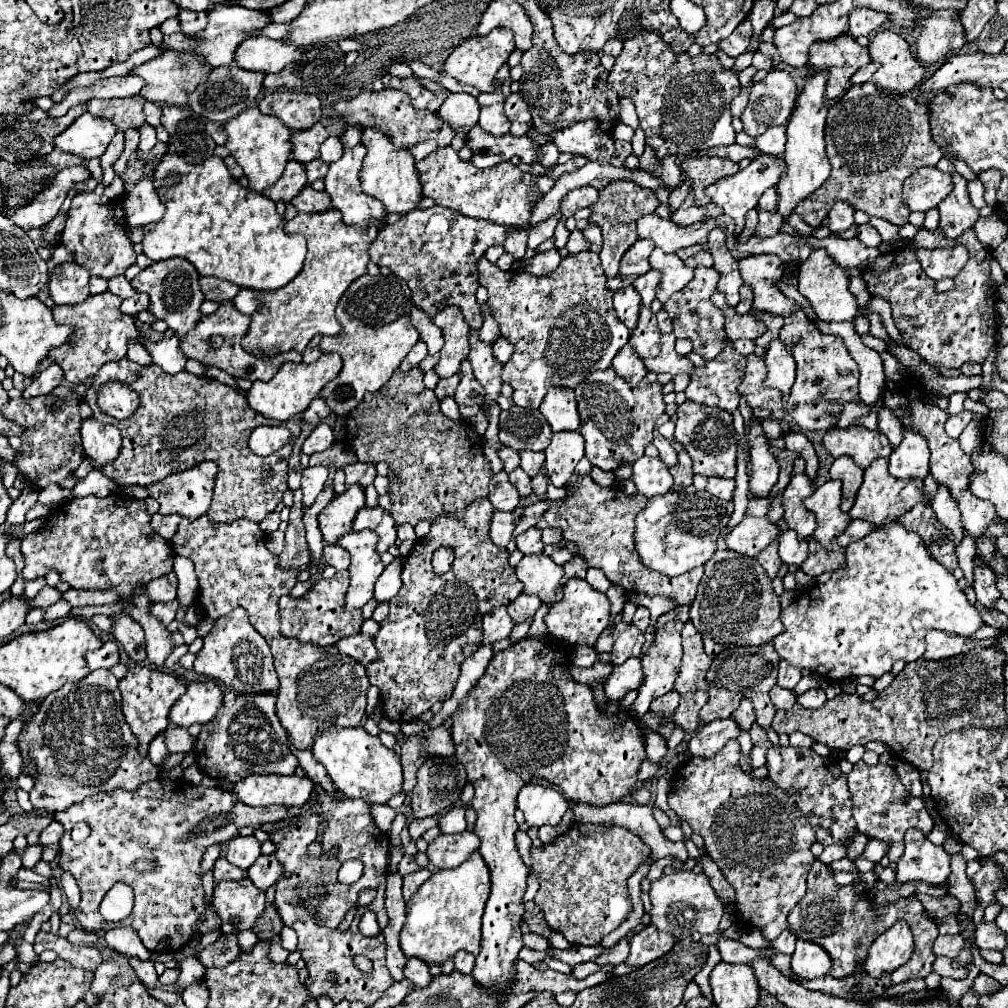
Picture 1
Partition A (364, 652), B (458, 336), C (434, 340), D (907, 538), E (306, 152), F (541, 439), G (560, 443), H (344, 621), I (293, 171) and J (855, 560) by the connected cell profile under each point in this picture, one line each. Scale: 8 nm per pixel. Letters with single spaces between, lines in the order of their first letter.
A
B
C
D J
E
F
G
H
I

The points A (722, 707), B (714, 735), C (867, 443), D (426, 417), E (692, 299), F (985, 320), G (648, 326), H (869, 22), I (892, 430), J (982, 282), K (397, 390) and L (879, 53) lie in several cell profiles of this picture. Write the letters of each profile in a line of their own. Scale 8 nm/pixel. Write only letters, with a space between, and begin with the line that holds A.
A
B
C
D K
E
F J
G
H
I
L

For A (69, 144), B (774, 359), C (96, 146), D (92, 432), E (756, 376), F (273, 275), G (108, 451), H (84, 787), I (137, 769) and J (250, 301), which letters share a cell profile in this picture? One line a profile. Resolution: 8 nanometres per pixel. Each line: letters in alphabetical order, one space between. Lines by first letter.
A C
B
D G
E
F
H I
J

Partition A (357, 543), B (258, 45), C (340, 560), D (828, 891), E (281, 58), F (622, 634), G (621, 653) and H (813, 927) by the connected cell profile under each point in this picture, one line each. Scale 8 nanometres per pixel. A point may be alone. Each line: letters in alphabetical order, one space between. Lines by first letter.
A
B E
C
D H
F G

